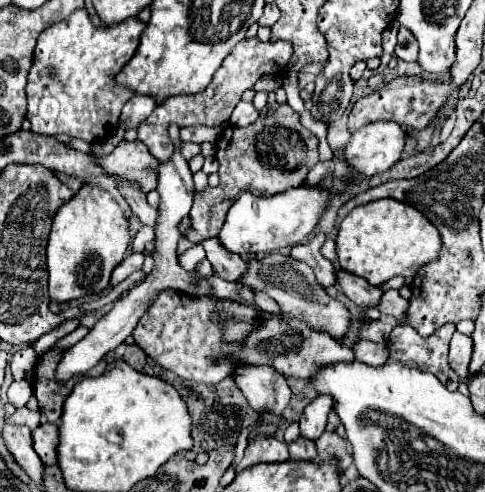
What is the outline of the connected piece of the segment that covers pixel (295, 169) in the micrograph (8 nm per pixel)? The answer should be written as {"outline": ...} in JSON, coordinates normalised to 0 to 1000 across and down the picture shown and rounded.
{"outline":[[[573,211],[573,220],[565,220],[565,228],[553,236],[536,236],[528,248],[520,248],[507,260],[462,260],[458,276],[445,289],[445,321],[454,329],[454,378],[445,382],[425,382],[416,390],[404,386],[400,394],[400,415],[396,415],[396,431],[392,431],[392,459],[388,472],[379,476],[379,484],[388,484],[396,496],[412,496],[425,484],[449,480],[449,463],[458,463],[462,439],[470,419],[482,411],[482,402],[495,390],[532,390],[540,398],[565,398],[577,394],[586,386],[598,386],[614,374],[623,374],[631,366],[631,354],[656,333],[656,280],[647,280],[623,252],[614,232],[594,215],[594,211]]]}

